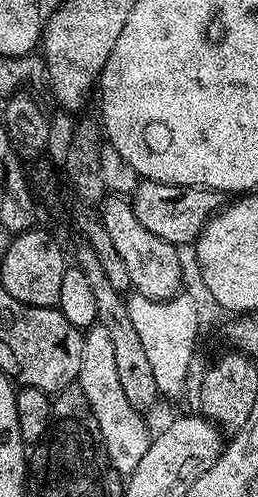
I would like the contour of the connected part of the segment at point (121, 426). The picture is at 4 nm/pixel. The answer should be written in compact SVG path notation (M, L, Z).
M97 325L89 328L84 335L84 357L80 361L80 373L76 380L96 413L96 425L104 437L106 452L110 463L119 475L128 477L140 465L144 453L148 453L152 431L146 428L143 412L132 409L128 397L124 397L124 388L120 386L120 376L116 374L116 356L112 350L112 337L108 329Z

